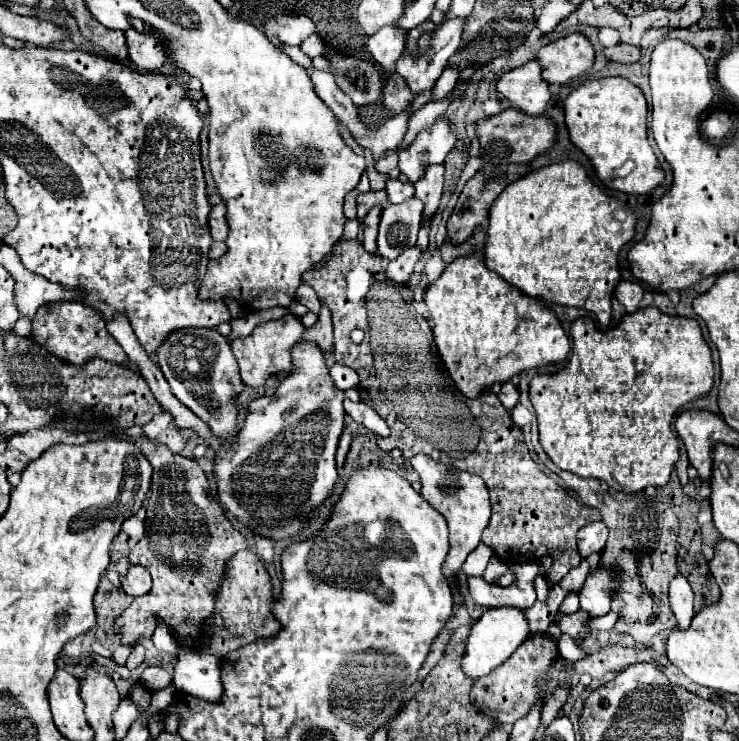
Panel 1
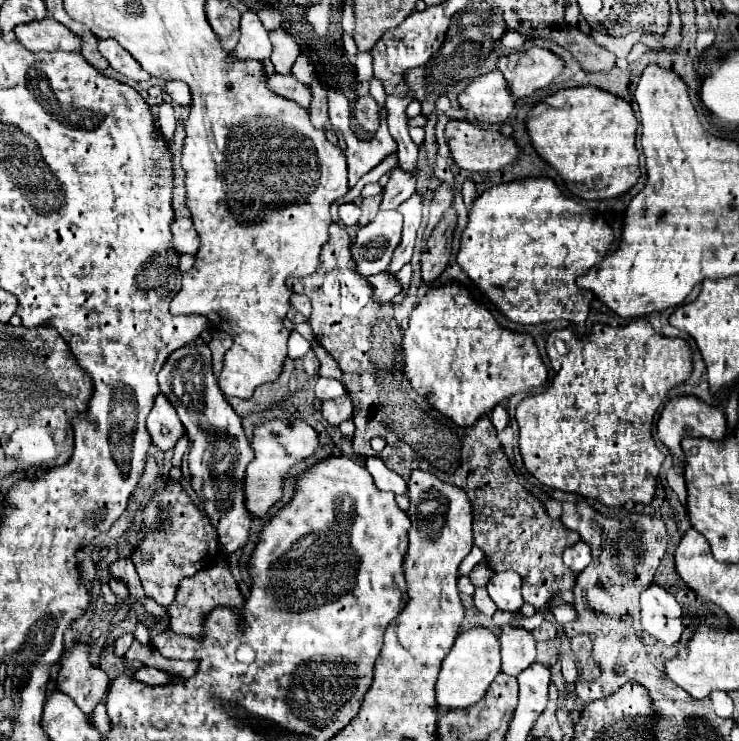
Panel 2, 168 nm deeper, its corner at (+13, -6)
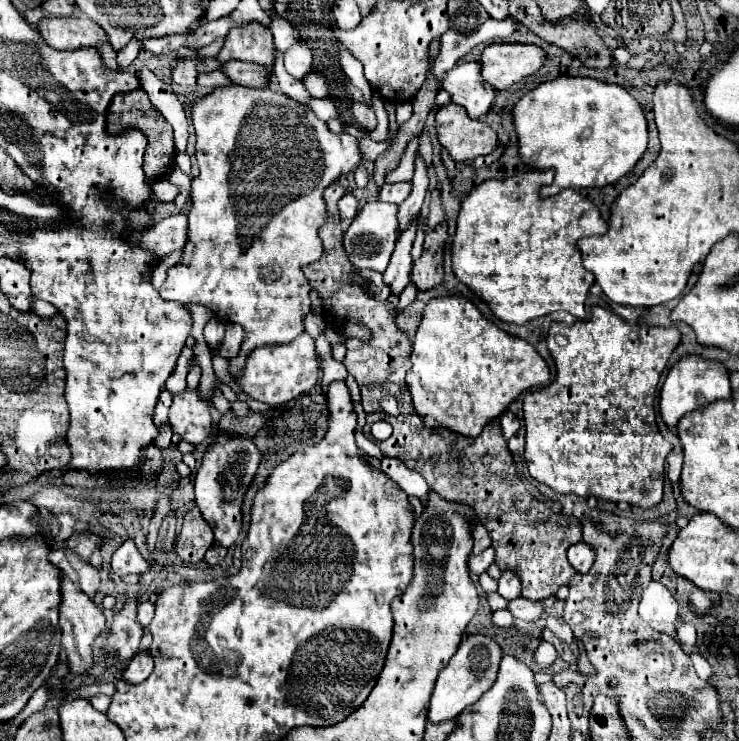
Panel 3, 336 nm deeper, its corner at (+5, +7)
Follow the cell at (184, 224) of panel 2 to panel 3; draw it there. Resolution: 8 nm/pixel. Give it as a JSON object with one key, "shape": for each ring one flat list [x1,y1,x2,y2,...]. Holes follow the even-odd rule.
{"shape":[[171,214,157,222,153,228,149,228,149,232,141,236,141,244,145,244,145,248,149,250,159,252,159,256,165,258,169,252,183,248,183,244,187,242,187,226,187,214]]}

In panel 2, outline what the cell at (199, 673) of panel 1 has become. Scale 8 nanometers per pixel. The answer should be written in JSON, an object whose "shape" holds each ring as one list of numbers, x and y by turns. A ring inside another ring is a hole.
{"shape":[[143,665,141,669,137,669,137,671,133,673,133,677,135,677,137,681,145,683,145,685,167,685,169,679,171,679,165,671,159,671,159,669,147,667,147,665]]}

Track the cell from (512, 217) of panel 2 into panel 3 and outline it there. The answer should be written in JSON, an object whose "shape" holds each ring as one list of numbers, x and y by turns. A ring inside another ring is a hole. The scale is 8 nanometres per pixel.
{"shape":[[529,170,529,172,521,172,521,174,515,174,511,178,505,178,505,180,485,180,483,184,479,184,477,188,471,190,471,194,463,200,461,204,461,212,457,216,457,234,453,238,453,270,457,274,457,278,467,284,477,296,481,296,491,312,501,318,503,322,515,322,515,324,525,324,533,318,539,318,539,316,545,316,545,314,551,314,551,312,557,312,557,310,565,310,577,318,585,318,585,298,589,294,589,288,595,284,593,280,593,274,585,272,583,268,583,262,581,262,581,252,577,248,577,240,583,238,583,236,593,236,593,234,603,234,607,232,607,222,601,218,601,212,599,208,589,202,587,198,583,198,579,192,571,190,571,188,563,188,559,194,555,196,549,196,549,198,541,198,541,186,545,182,551,182,553,180,553,172,551,170,545,170,545,172,539,172,539,170]]}

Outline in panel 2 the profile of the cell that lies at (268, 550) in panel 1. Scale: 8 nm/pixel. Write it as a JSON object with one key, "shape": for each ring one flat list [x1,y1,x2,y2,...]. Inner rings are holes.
{"shape":[[191,343,177,349,159,373,161,393,167,395,175,407,185,431,191,439,191,451,187,457,191,487,199,495,205,515,219,535,223,553,233,553,249,541,251,515,245,509,245,469,253,459,253,449,243,433,241,419,227,403,217,387,217,379,211,367,211,351,203,343]]}

